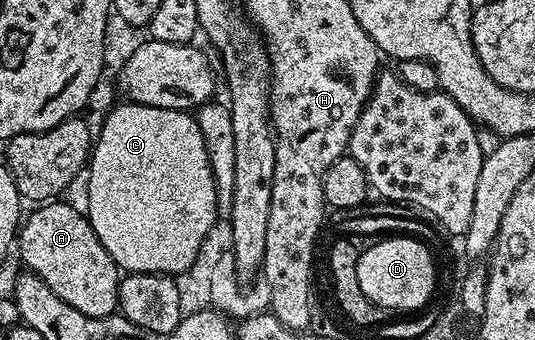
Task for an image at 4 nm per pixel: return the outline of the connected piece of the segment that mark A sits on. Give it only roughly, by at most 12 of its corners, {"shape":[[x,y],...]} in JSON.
{"shape":[[44,204],[20,258],[87,318],[117,313],[121,271],[83,213]]}

